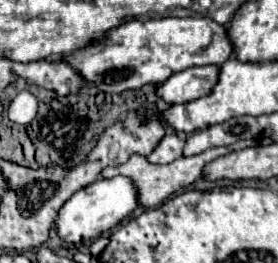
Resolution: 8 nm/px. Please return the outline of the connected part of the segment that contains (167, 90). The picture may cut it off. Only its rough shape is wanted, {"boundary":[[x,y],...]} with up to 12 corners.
{"boundary":[[183,69],[157,85],[167,103],[187,103],[211,93],[219,69]]}

